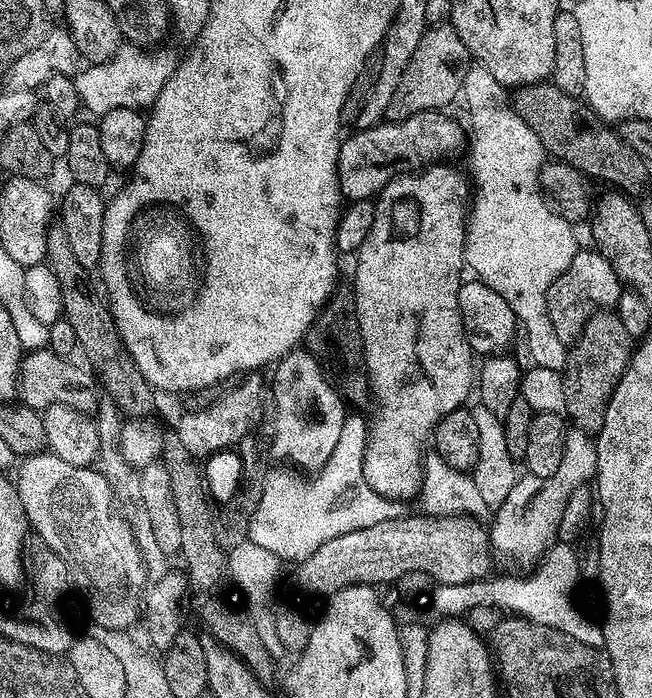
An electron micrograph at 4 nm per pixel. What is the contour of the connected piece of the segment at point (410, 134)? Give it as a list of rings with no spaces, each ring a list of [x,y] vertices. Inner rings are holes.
[[[444,110],[423,112],[422,114],[414,114],[405,120],[388,120],[369,128],[353,131],[353,136],[345,135],[340,141],[340,153],[338,154],[338,162],[336,163],[336,179],[340,186],[341,197],[348,202],[354,200],[372,200],[387,184],[392,183],[392,179],[395,176],[423,169],[425,166],[431,165],[433,161],[443,161],[443,156],[462,147],[464,140],[466,144],[465,125],[463,128],[458,121],[451,120],[447,116],[448,114]]]

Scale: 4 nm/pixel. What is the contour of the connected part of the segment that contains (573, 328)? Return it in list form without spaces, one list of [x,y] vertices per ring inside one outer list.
[[[577,250],[570,266],[566,266],[564,273],[548,291],[548,313],[550,322],[554,322],[554,330],[558,330],[558,338],[562,338],[564,344],[571,345],[593,312],[615,309],[621,291],[621,280],[606,257],[597,250]]]

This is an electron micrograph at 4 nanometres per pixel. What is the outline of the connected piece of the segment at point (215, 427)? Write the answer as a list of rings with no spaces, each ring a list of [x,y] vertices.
[[[253,370],[243,377],[244,380],[229,396],[224,396],[213,408],[205,412],[192,412],[184,416],[176,424],[176,436],[179,447],[201,452],[207,457],[231,449],[237,440],[243,438],[248,431],[259,429],[262,423],[260,411],[266,404],[266,380],[259,371]]]

